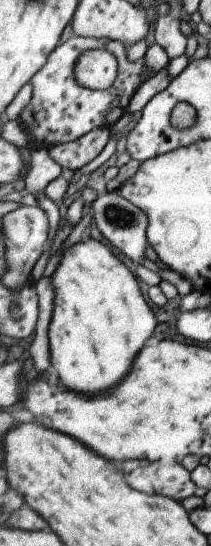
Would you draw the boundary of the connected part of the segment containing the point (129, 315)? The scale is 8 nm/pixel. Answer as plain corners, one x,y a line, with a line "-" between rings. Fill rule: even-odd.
89,236
65,246
59,252
58,264
49,279
53,290
52,312
47,328
49,364
58,373
58,382
66,388
80,394
100,394
124,378
134,354
144,346
156,326
154,314
130,270
104,244

